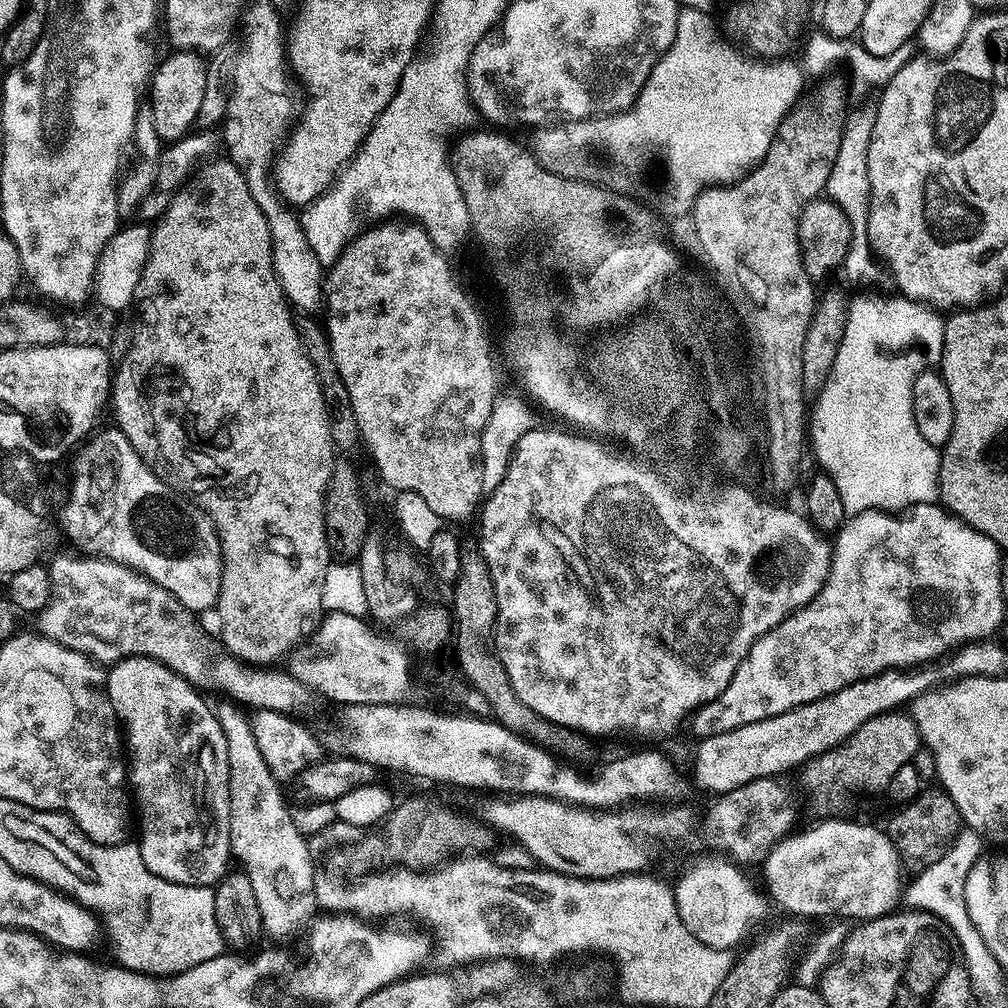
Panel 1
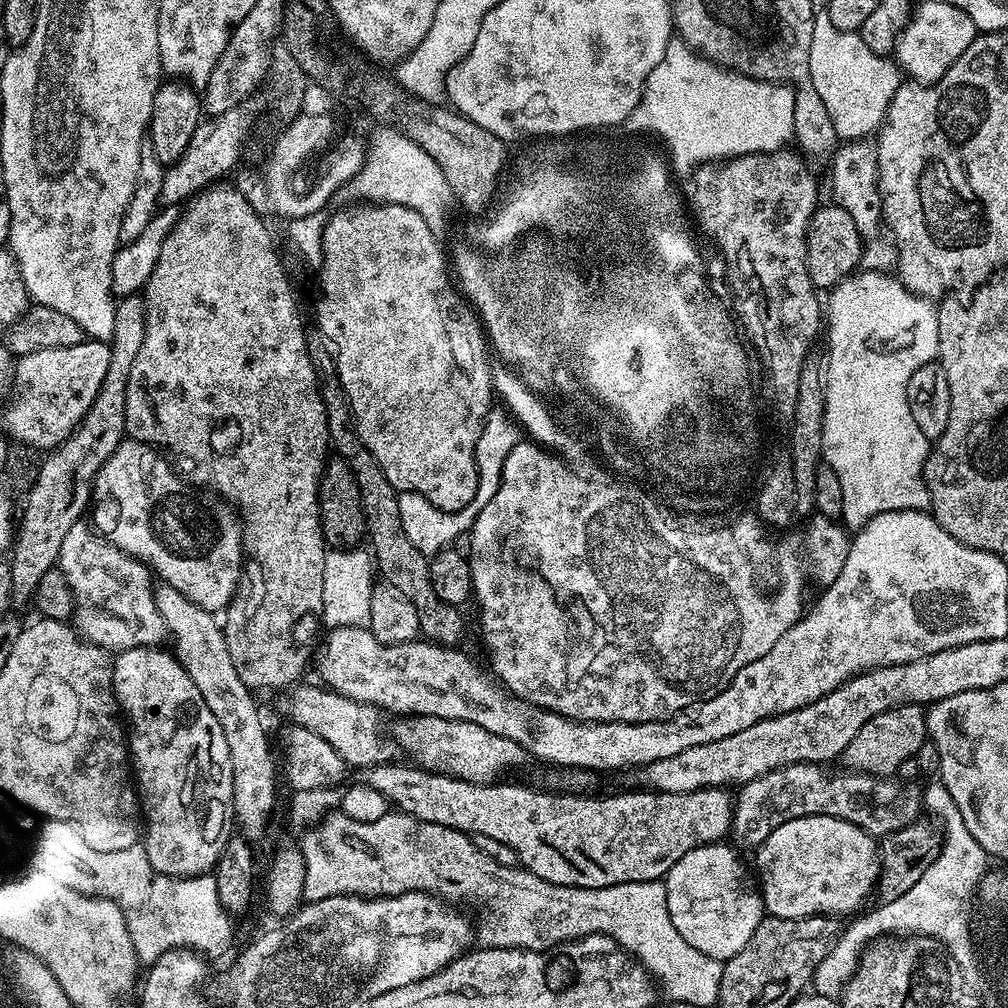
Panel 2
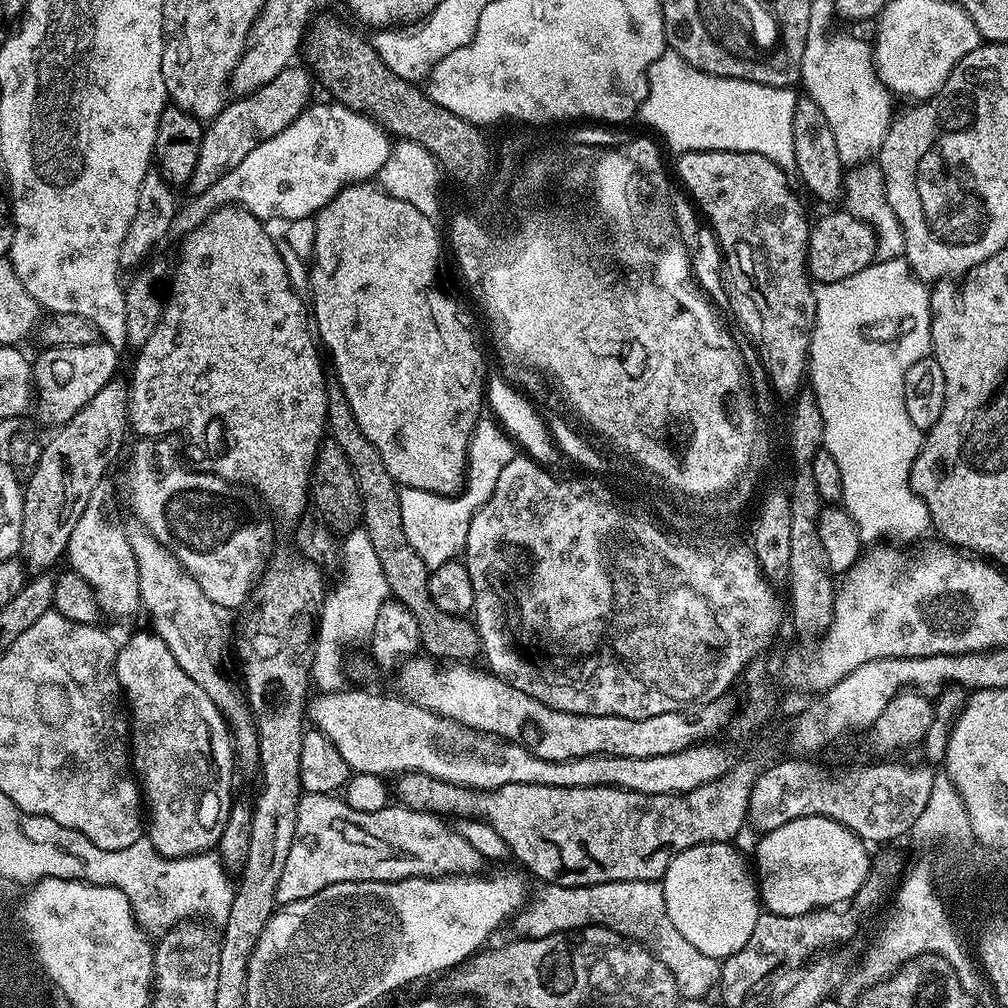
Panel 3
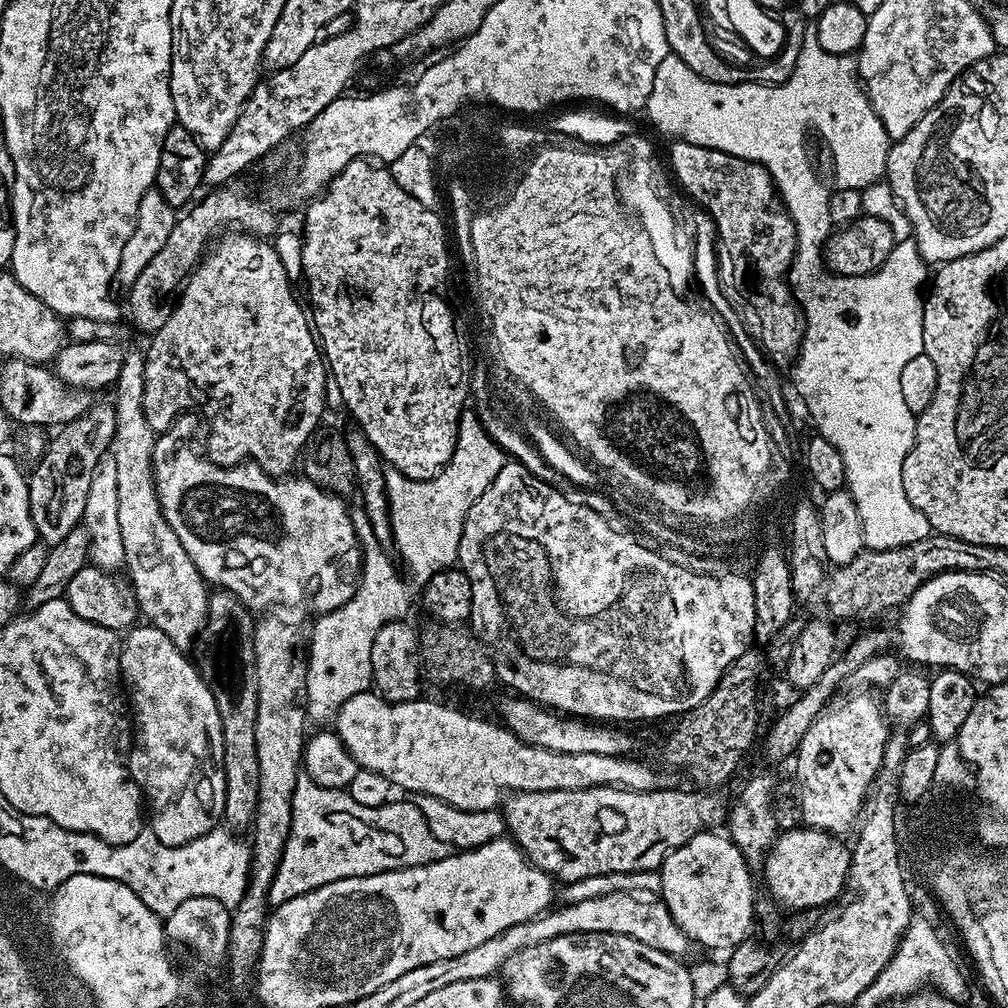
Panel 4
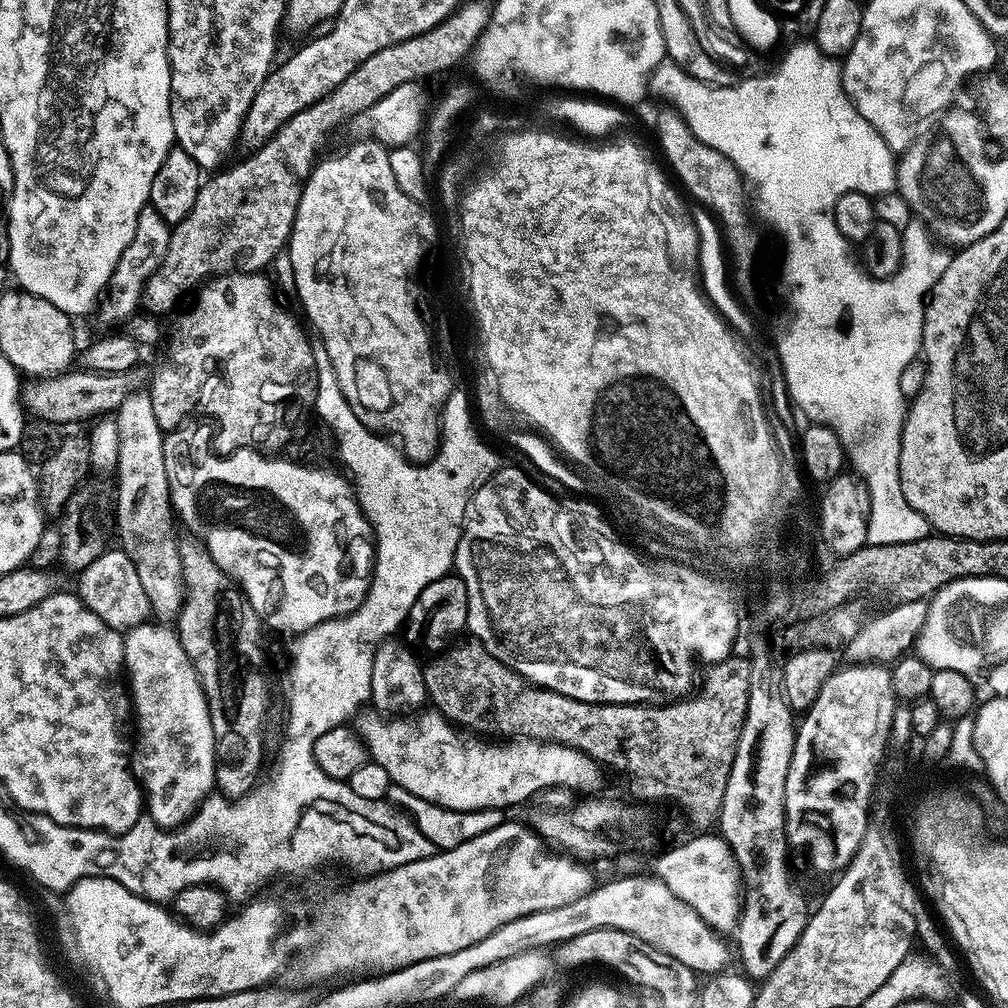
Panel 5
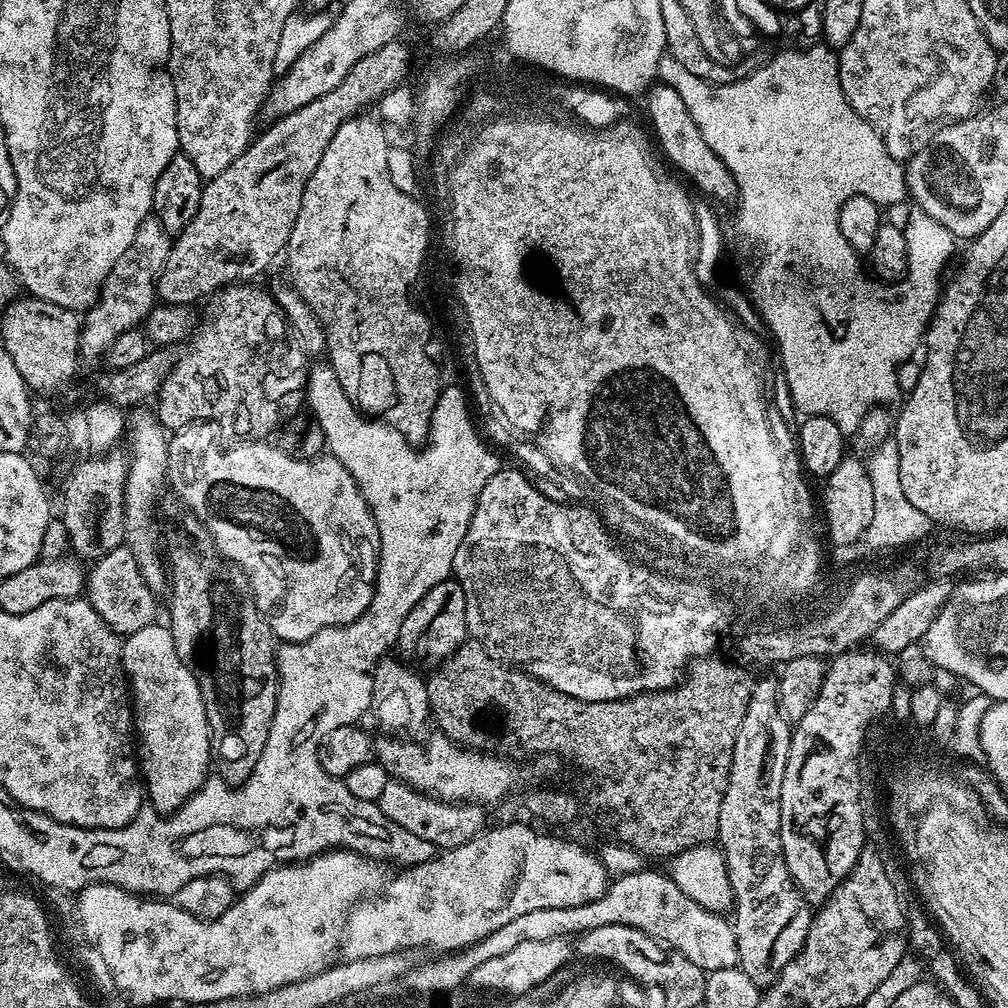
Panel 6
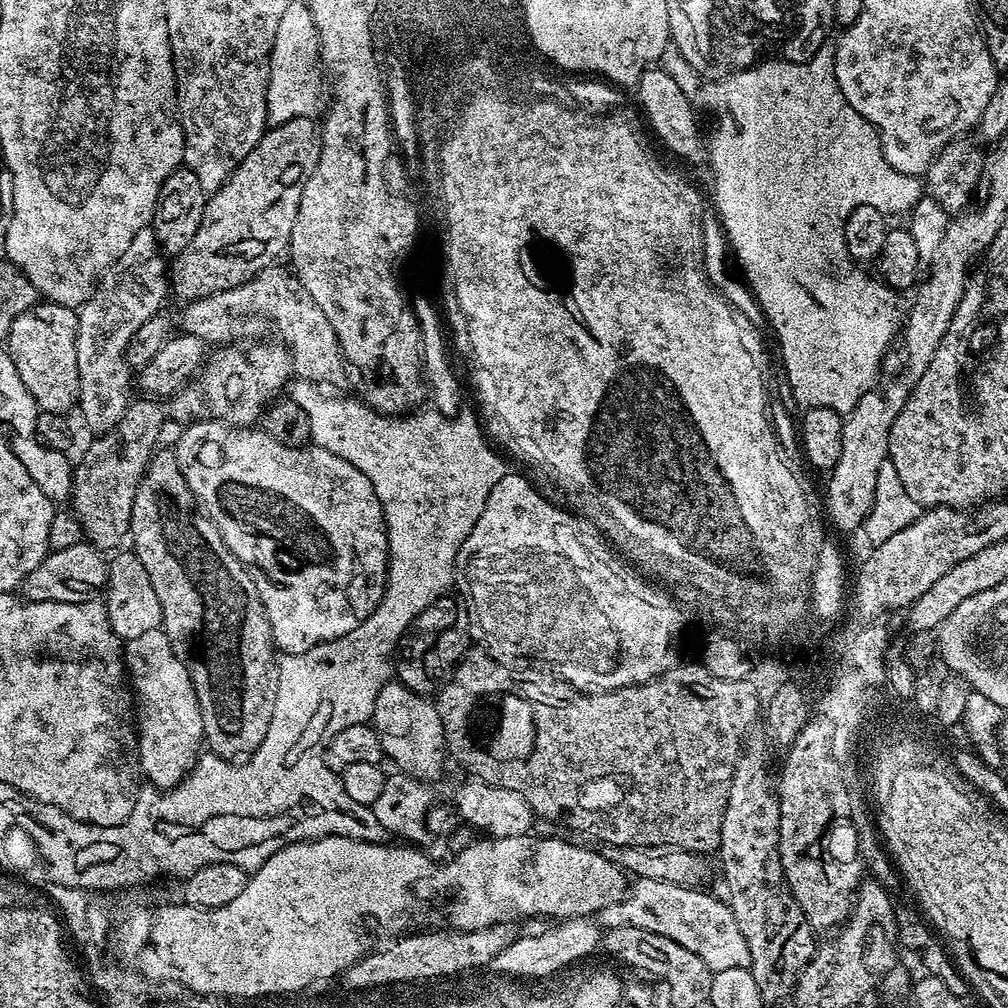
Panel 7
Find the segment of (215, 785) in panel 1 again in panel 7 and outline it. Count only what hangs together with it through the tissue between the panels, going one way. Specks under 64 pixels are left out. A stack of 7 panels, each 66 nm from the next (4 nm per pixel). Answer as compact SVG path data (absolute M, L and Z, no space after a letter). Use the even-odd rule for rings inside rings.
M160 628L127 641L122 651L126 676L134 693L139 771L151 787L161 790L173 788L191 772L202 752L202 710L194 686L178 654L174 654L170 646L170 638Z

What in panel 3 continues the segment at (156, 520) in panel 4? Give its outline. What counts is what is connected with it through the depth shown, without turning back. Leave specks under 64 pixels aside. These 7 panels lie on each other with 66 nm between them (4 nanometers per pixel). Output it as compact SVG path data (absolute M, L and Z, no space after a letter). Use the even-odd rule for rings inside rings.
M136 526L136 529L131 529L128 541L138 570L140 603L152 618L151 631L163 638L166 646L170 646L170 654L174 654L178 666L182 666L182 670L186 670L186 674L190 674L190 678L194 678L194 682L202 686L202 691L210 697L210 702L218 706L224 716L224 723L228 725L239 763L241 760L246 767L255 769L260 762L256 719L252 717L243 687L237 681L235 684L224 673L224 647L228 640L224 637L224 624L220 621L221 609L210 602L206 594L202 594L202 586L194 582L191 574L178 562L176 555L147 528Z

